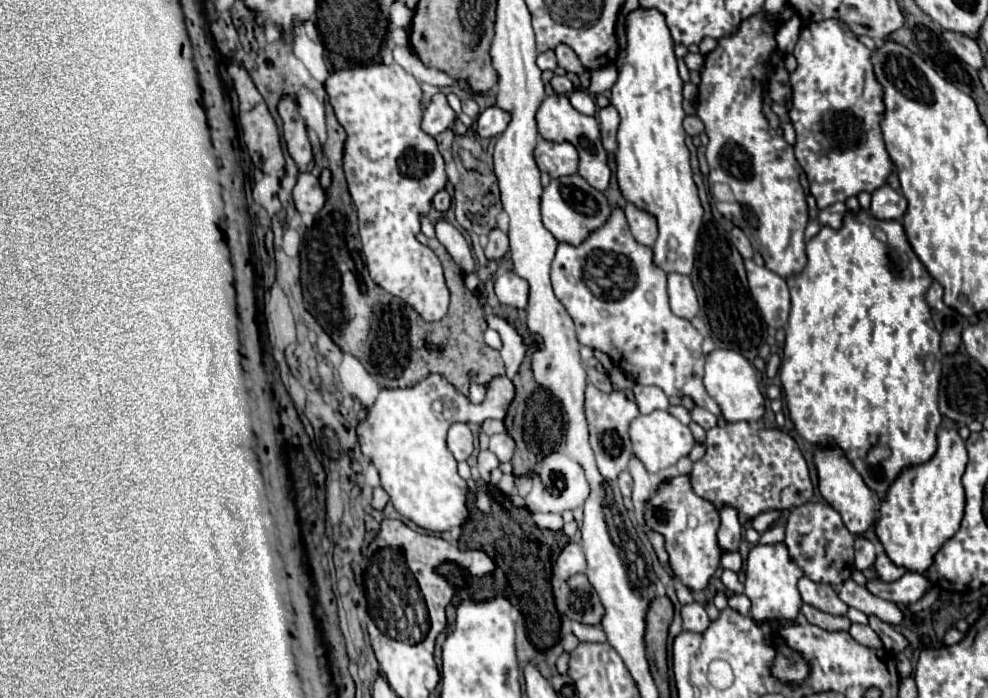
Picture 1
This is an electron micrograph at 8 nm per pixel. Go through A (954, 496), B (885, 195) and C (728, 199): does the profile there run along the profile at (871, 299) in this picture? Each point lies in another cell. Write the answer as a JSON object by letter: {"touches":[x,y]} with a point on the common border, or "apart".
{"A":{"touches":[913,465]},"B":{"touches":[882,219]},"C":{"touches":[804,266]}}

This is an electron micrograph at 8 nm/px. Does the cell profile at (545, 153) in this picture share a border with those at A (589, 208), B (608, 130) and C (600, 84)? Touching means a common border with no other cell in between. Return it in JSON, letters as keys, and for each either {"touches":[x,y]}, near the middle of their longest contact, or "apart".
{"A":{"touches":[564,175]},"B":"apart","C":"apart"}

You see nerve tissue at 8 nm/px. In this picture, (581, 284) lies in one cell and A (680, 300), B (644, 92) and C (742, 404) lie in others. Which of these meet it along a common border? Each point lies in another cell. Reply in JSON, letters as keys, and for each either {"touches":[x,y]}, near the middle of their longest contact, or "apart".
{"A":{"touches":[669,303]},"B":{"touches":[655,263]},"C":{"touches":[707,391]}}

